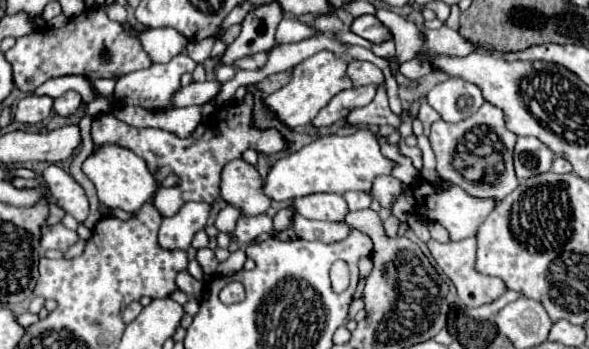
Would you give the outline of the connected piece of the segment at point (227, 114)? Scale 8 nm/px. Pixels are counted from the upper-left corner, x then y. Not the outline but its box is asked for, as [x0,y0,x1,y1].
[91,93,287,217]

